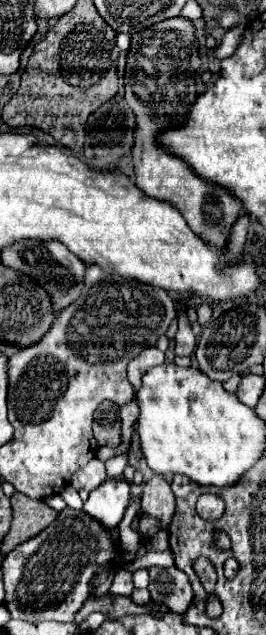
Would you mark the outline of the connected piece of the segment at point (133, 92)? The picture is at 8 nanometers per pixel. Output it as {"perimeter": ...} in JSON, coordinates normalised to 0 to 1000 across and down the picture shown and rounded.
{"perimeter":[[[647,27],[526,52],[504,52],[481,77],[481,102],[489,109],[474,109],[466,115],[466,156],[511,181],[496,231],[511,291],[549,307],[662,323],[722,364],[737,364],[759,376],[842,386],[865,370],[865,357],[917,332],[917,323],[857,298],[759,282],[692,250],[624,238],[594,225],[617,206],[662,203],[699,194],[707,175],[722,162],[737,162],[737,131],[752,121],[759,90],[744,80],[729,36],[699,27]]]}

